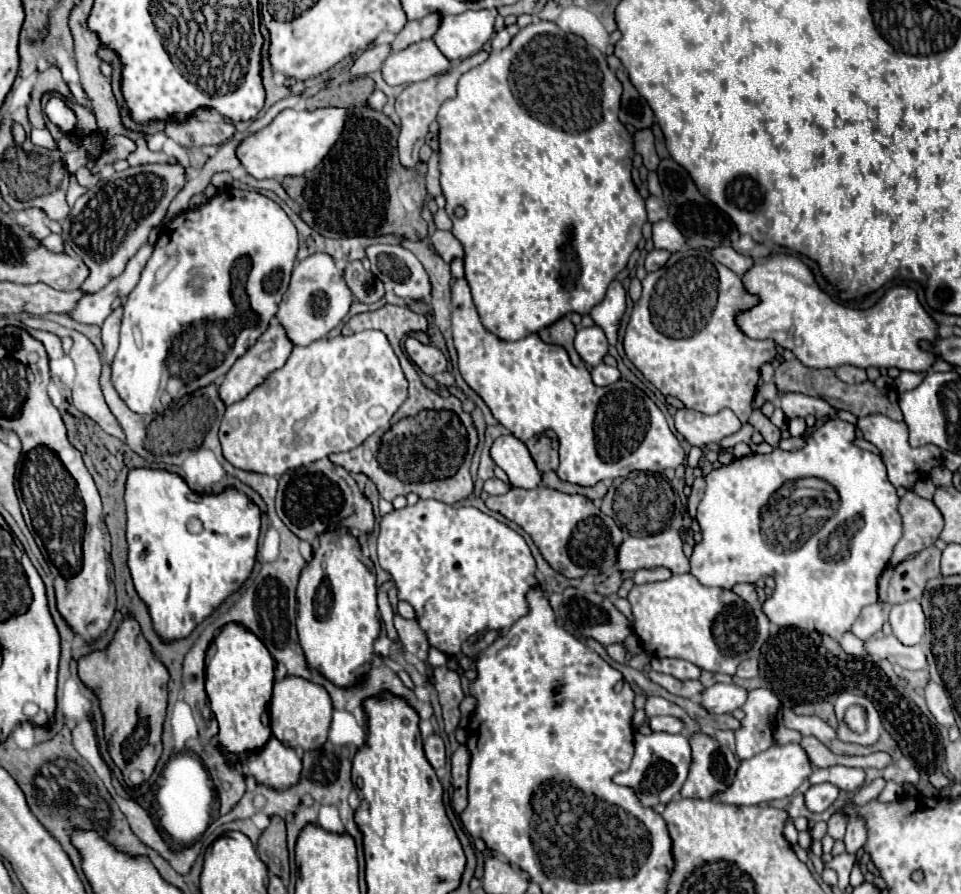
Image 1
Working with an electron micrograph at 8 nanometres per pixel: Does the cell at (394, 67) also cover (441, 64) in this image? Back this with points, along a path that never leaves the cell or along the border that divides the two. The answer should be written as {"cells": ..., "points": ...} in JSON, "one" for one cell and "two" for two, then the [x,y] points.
{"cells":"one","points":[[417,60]]}

